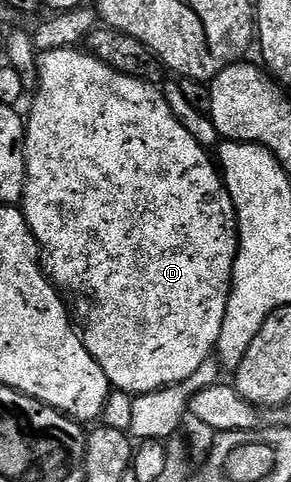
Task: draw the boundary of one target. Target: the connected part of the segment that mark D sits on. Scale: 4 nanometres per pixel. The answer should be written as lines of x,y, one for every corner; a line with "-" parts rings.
67,46
61,50
46,50
39,55
34,75
40,83
36,86
36,99
32,111
27,111
24,128
24,155
28,179
24,185
22,209
32,229
32,235
42,251
42,266
49,279
61,291
77,290
90,301
96,302
88,327
82,330
84,346
94,356
96,363
106,372
109,387
125,390
128,396
149,394
178,384
202,364
213,357
218,336
222,332
222,320
226,320
226,304
232,291
232,269
236,263
238,227
236,209
224,186
217,163
209,151
170,112
163,89
156,82
146,82
129,74
118,72
101,58
90,57
87,49

